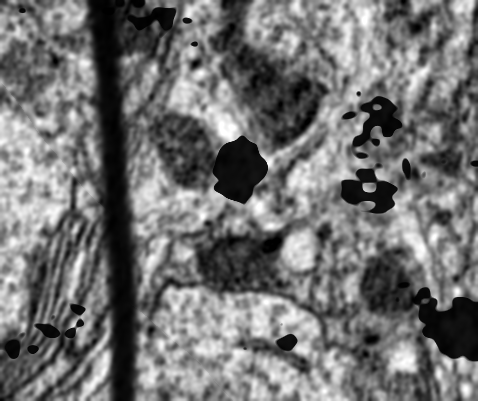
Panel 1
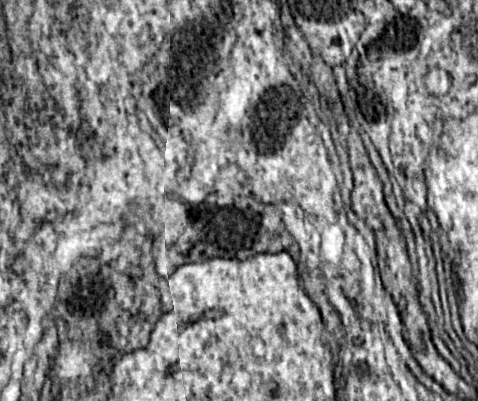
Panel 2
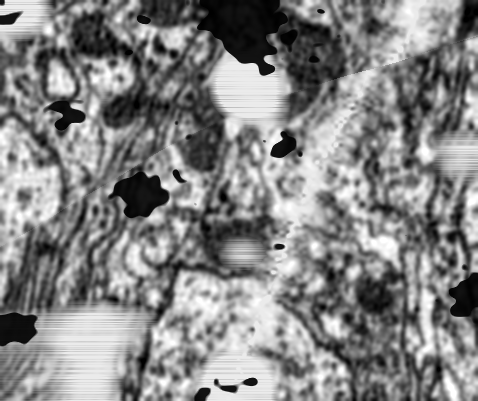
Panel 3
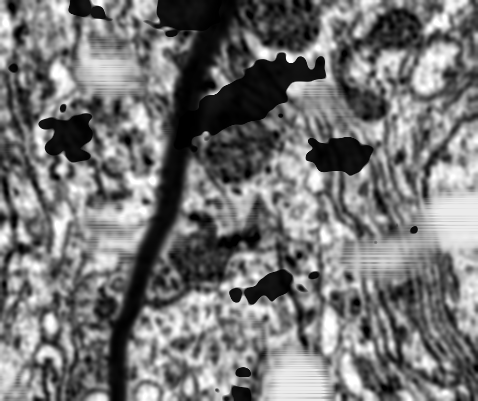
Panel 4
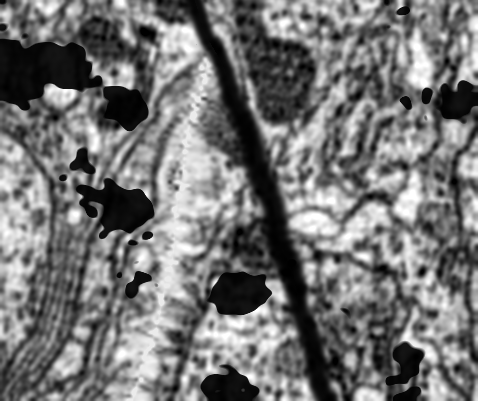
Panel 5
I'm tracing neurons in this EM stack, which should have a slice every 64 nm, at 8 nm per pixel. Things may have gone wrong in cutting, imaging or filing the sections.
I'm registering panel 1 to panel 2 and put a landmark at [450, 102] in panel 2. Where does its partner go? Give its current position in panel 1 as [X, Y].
[66, 133]

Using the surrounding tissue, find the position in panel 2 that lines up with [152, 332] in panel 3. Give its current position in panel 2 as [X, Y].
[316, 316]

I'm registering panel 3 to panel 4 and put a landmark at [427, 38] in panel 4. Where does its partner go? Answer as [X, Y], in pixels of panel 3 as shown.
[64, 44]

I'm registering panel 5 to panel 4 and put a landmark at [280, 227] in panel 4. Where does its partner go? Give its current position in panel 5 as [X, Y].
[209, 248]

